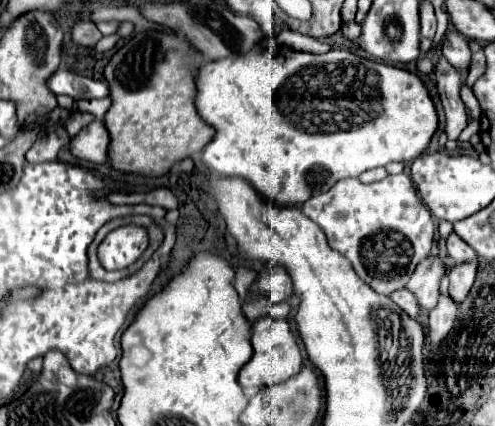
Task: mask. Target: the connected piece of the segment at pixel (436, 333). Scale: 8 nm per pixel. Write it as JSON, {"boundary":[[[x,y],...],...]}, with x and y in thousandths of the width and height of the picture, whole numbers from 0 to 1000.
{"boundary":[[[887,697],[883,721],[867,735],[867,796],[887,815],[887,805],[907,786],[923,749],[923,716],[915,702]]]}

